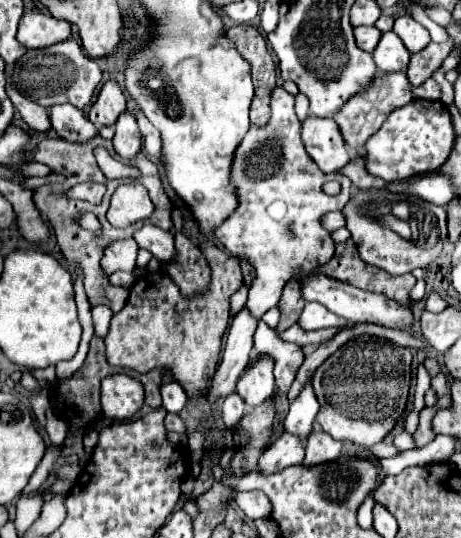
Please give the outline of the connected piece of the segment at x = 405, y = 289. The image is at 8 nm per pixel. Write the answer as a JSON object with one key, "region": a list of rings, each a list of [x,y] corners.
{"region":[[[348,240],[344,244],[336,244],[336,252],[334,252],[332,260],[328,260],[328,264],[314,268],[314,272],[332,276],[334,280],[340,280],[340,282],[364,288],[364,290],[380,292],[404,306],[412,304],[410,290],[416,284],[416,278],[412,274],[394,278],[394,276],[388,276],[380,268],[372,268],[372,266],[364,264],[360,260],[352,240]]]}

